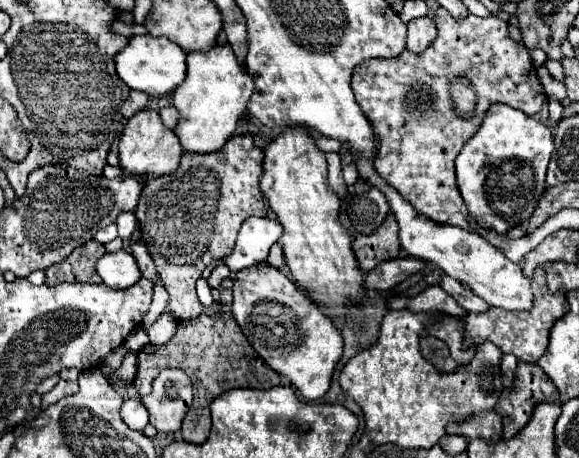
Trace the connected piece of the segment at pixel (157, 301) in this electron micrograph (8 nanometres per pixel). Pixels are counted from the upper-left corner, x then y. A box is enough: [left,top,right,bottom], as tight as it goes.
[142,278,168,330]

